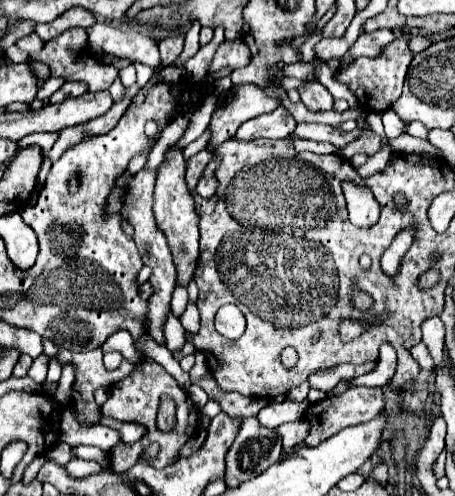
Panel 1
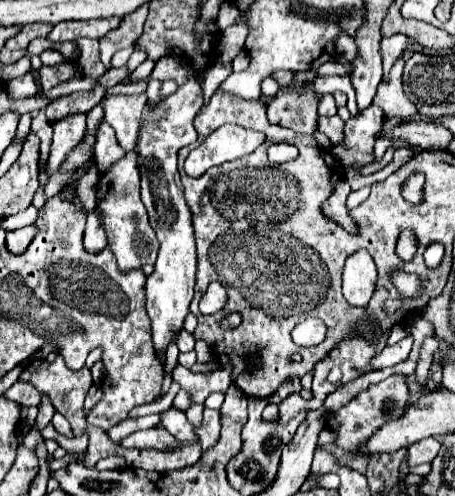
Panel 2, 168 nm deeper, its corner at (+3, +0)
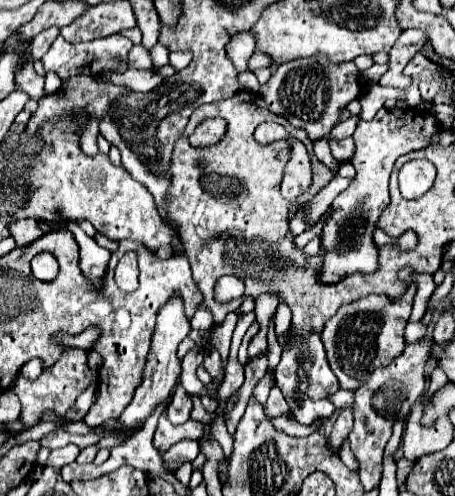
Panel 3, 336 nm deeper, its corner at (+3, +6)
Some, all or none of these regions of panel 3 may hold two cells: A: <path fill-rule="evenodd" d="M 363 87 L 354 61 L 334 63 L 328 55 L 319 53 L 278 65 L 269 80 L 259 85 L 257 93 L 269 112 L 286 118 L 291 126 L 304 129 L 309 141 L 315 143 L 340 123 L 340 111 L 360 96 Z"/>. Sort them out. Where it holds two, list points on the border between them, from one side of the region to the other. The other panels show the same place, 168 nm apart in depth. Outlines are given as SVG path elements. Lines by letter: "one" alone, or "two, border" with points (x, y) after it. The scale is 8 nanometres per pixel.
A: one

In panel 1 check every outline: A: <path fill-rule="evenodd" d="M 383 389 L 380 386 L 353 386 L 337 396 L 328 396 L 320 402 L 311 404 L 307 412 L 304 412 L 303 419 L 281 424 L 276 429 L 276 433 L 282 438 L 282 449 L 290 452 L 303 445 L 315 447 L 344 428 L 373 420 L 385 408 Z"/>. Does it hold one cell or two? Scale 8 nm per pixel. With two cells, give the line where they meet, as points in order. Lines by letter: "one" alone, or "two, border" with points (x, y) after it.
A: two, border (303, 419), (309, 425), (309, 431), (305, 439), (306, 444)

